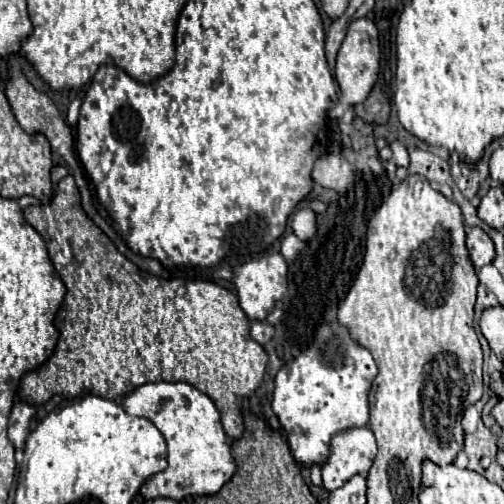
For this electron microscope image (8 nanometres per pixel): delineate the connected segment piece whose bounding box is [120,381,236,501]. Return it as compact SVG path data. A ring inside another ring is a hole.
M166 381L144 383L126 393L120 399L120 405L130 415L150 419L164 435L168 445L168 467L146 479L146 483L140 487L144 499L168 497L178 501L186 495L214 495L236 473L236 463L230 455L230 445L220 423L220 413L212 399L200 393L196 387L188 383Z

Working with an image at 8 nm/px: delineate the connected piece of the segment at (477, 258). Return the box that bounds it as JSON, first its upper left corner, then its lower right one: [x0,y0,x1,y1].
[466,227,494,271]

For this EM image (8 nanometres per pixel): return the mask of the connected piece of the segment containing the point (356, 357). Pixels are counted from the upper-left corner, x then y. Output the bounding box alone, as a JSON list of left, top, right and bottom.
[272,321,378,467]

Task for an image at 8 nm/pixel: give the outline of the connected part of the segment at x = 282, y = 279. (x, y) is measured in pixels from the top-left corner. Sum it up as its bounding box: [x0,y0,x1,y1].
[234,253,288,321]

